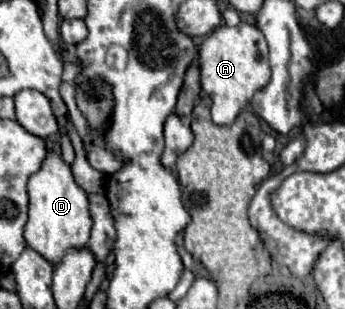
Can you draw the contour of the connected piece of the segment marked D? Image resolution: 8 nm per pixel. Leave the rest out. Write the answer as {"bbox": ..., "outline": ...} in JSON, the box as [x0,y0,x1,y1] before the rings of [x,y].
{"bbox":[26,149,92,263],"outline":[[[48,149],[42,167],[28,179],[28,195],[30,211],[26,223],[26,241],[32,249],[42,253],[48,261],[58,263],[68,251],[86,247],[92,227],[88,193],[76,183],[70,165],[54,149]]]}

